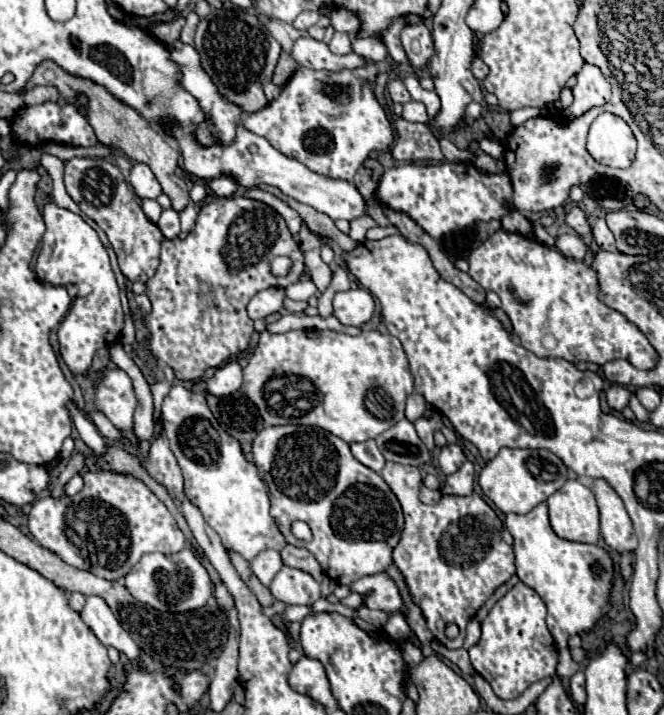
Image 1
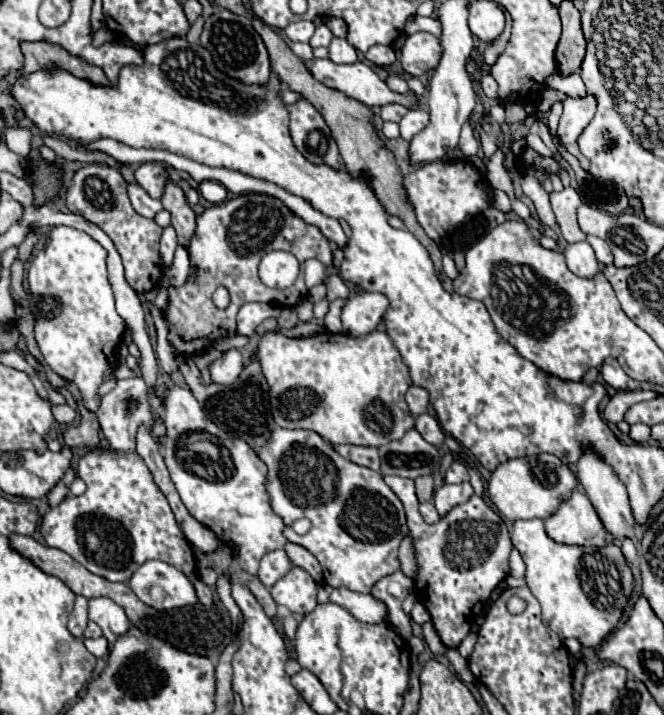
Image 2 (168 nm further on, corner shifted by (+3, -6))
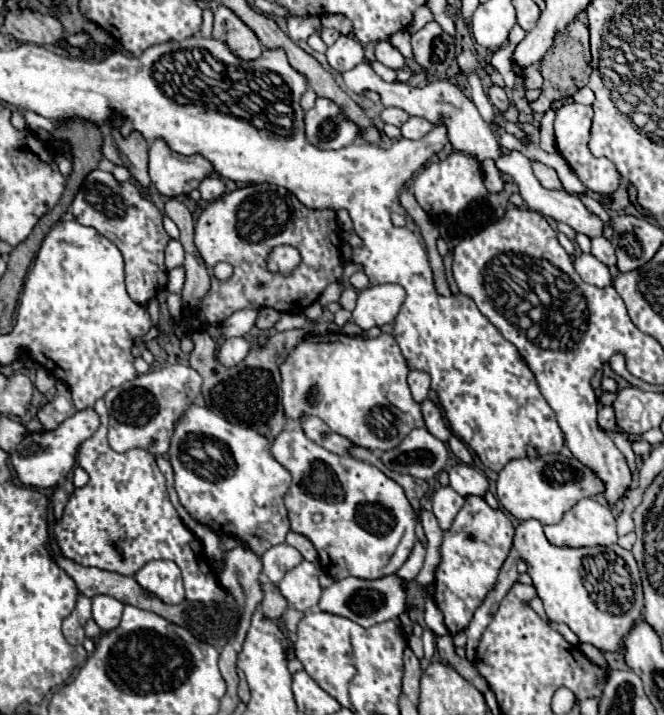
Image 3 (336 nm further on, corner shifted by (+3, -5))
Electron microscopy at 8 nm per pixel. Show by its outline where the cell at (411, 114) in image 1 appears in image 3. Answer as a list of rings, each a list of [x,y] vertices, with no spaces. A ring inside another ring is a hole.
[[[412,116],[412,118],[408,118],[408,122],[400,130],[402,130],[404,138],[408,138],[408,140],[420,140],[420,138],[424,138],[432,130],[432,124],[428,120]]]

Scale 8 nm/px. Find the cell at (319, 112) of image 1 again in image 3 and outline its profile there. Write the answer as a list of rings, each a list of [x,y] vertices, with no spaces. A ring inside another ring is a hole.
[[[318,98],[316,108],[306,112],[306,136],[318,148],[342,148],[360,138],[358,124],[350,122],[338,104]]]

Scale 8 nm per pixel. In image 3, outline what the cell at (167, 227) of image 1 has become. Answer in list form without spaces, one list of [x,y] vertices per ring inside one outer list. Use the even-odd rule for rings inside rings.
[[[170,240],[166,246],[166,268],[178,268],[184,264],[184,248],[178,240]]]

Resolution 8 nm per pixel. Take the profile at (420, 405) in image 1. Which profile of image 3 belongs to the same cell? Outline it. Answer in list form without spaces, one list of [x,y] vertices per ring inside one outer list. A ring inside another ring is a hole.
[[[412,370],[408,374],[408,384],[410,384],[410,390],[412,390],[414,400],[416,402],[422,402],[428,396],[428,390],[430,390],[430,376],[426,372]]]

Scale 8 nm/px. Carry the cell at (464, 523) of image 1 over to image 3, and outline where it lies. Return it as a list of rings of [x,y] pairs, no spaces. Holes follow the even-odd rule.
[[[468,496],[462,510],[456,514],[452,528],[444,532],[442,562],[436,572],[434,602],[444,614],[450,634],[464,630],[486,594],[494,590],[500,566],[504,564],[514,538],[514,526],[502,510],[492,510],[484,498]]]

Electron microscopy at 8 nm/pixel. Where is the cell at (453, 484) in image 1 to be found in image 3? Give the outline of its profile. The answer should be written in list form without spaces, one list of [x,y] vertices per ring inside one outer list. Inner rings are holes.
[[[446,486],[440,488],[434,498],[432,498],[432,512],[438,518],[438,524],[442,530],[448,530],[454,516],[458,514],[458,510],[464,504],[464,496],[458,496],[458,492],[454,492],[454,488]]]

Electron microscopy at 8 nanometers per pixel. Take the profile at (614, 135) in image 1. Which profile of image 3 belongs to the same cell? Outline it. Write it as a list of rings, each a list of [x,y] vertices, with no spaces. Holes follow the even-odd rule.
[[[564,104],[562,108],[556,110],[556,148],[558,152],[564,156],[564,160],[570,164],[570,168],[578,174],[578,178],[582,180],[582,184],[600,194],[600,196],[608,196],[614,192],[618,176],[616,176],[616,166],[606,160],[606,158],[596,158],[590,150],[588,150],[588,140],[590,140],[590,126],[592,126],[592,106],[584,106],[584,104]]]

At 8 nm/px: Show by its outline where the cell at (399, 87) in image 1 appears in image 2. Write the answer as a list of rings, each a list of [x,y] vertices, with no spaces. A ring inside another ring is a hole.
[[[388,103],[388,105],[384,105],[382,107],[382,119],[384,121],[400,121],[402,117],[404,117],[404,113],[408,111],[408,107],[404,107],[404,105],[400,105],[400,103]]]

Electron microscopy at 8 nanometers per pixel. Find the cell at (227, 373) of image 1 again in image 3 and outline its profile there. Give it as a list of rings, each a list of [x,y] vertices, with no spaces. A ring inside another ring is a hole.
[[[226,338],[224,344],[220,346],[218,360],[228,368],[232,368],[234,364],[240,364],[246,358],[246,354],[250,352],[250,346],[252,344],[244,338]]]

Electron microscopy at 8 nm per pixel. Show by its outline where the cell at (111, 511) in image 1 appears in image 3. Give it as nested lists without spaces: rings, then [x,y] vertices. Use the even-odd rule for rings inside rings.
[[[102,398],[94,404],[94,410],[100,414],[102,424],[78,452],[78,464],[90,474],[90,482],[74,490],[62,520],[54,526],[62,554],[82,566],[96,566],[124,576],[134,576],[150,560],[172,560],[182,570],[186,600],[222,602],[228,592],[220,586],[210,562],[206,562],[200,540],[182,524],[168,500],[166,480],[154,456],[138,448],[124,454],[114,452],[106,442],[108,410]]]

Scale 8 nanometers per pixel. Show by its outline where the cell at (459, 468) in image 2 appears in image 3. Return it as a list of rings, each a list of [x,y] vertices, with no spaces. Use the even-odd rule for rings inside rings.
[[[456,464],[450,470],[450,486],[460,496],[482,496],[484,498],[488,492],[488,478],[468,464]]]

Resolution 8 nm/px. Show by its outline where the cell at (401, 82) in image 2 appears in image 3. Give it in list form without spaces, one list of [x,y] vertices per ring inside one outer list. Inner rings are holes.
[[[374,60],[374,62],[368,62],[368,66],[382,78],[382,80],[386,80],[386,82],[394,82],[396,80],[396,72],[392,70],[392,68],[388,68],[388,66],[384,66],[384,64],[380,64],[378,60]]]

